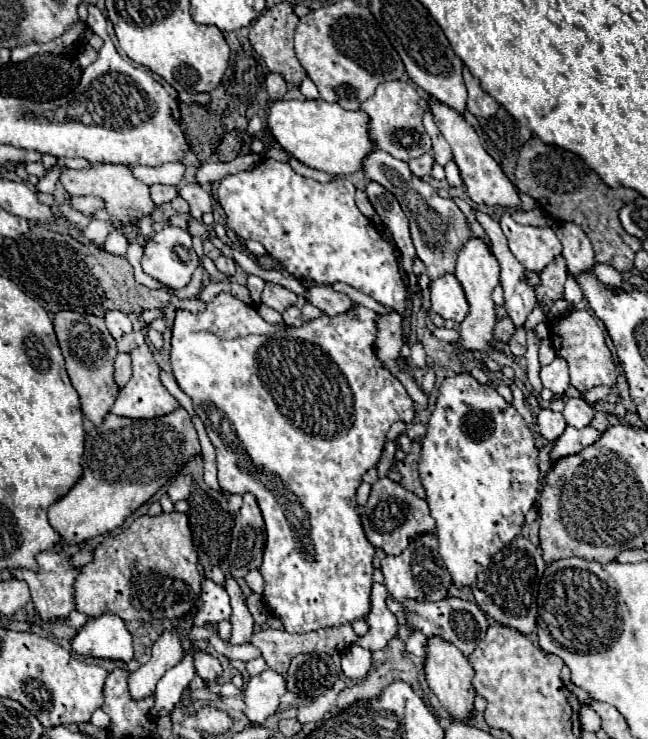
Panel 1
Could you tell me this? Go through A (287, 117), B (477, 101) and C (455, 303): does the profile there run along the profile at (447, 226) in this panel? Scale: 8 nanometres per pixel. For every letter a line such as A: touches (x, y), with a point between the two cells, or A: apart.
A: touches (364, 157)
B: apart
C: touches (443, 274)

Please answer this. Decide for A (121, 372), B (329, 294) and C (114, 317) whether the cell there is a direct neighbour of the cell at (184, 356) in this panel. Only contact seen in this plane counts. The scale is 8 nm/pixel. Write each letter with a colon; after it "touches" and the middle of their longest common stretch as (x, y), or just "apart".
A: apart
B: touches (339, 313)
C: apart

